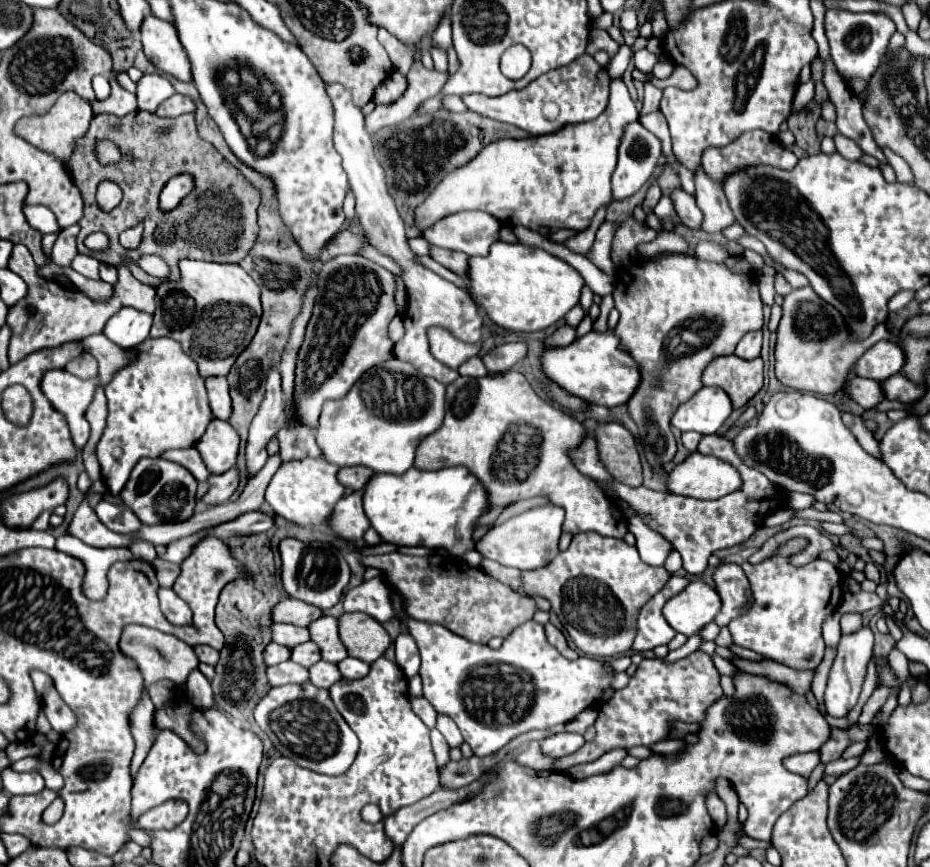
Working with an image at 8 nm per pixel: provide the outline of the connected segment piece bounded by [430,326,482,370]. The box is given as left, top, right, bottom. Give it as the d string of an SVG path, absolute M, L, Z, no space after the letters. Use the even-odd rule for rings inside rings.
M438 326L438 328L430 328L430 348L434 358L438 358L440 362L456 370L464 360L472 358L474 354L480 354L482 342L476 342L476 344L460 342L448 330Z

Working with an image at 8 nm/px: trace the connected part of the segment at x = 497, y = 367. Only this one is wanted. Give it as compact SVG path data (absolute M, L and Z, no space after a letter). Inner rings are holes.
M514 342L514 344L502 344L494 348L486 356L482 356L482 360L490 374L500 374L500 372L508 372L524 356L526 356L526 344Z

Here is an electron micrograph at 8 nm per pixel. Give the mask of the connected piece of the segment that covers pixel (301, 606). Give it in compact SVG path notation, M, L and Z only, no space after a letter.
M284 598L282 602L276 604L274 612L272 612L272 620L274 622L286 622L286 624L294 624L294 626L308 626L312 620L320 618L324 612L320 608L312 608L306 602L294 600L294 598Z

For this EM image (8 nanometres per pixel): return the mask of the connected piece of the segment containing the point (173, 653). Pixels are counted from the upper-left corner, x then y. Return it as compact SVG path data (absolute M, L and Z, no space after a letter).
M138 624L124 628L122 638L120 638L120 650L126 656L136 660L138 668L142 670L146 686L150 686L152 682L164 680L164 678L172 680L172 682L186 682L190 672L198 668L198 658L188 644L184 644L182 640L178 640L170 634L162 634L154 628L144 628L144 626L138 626Z

